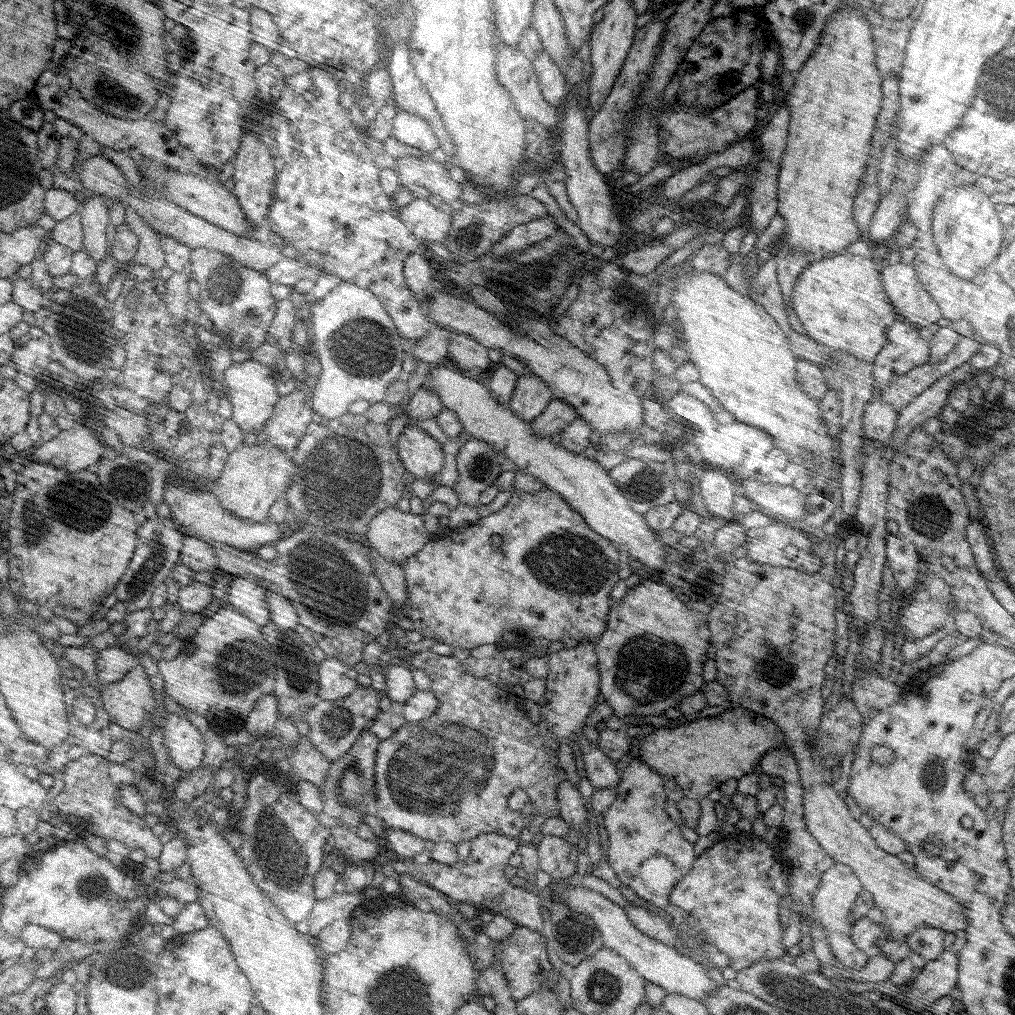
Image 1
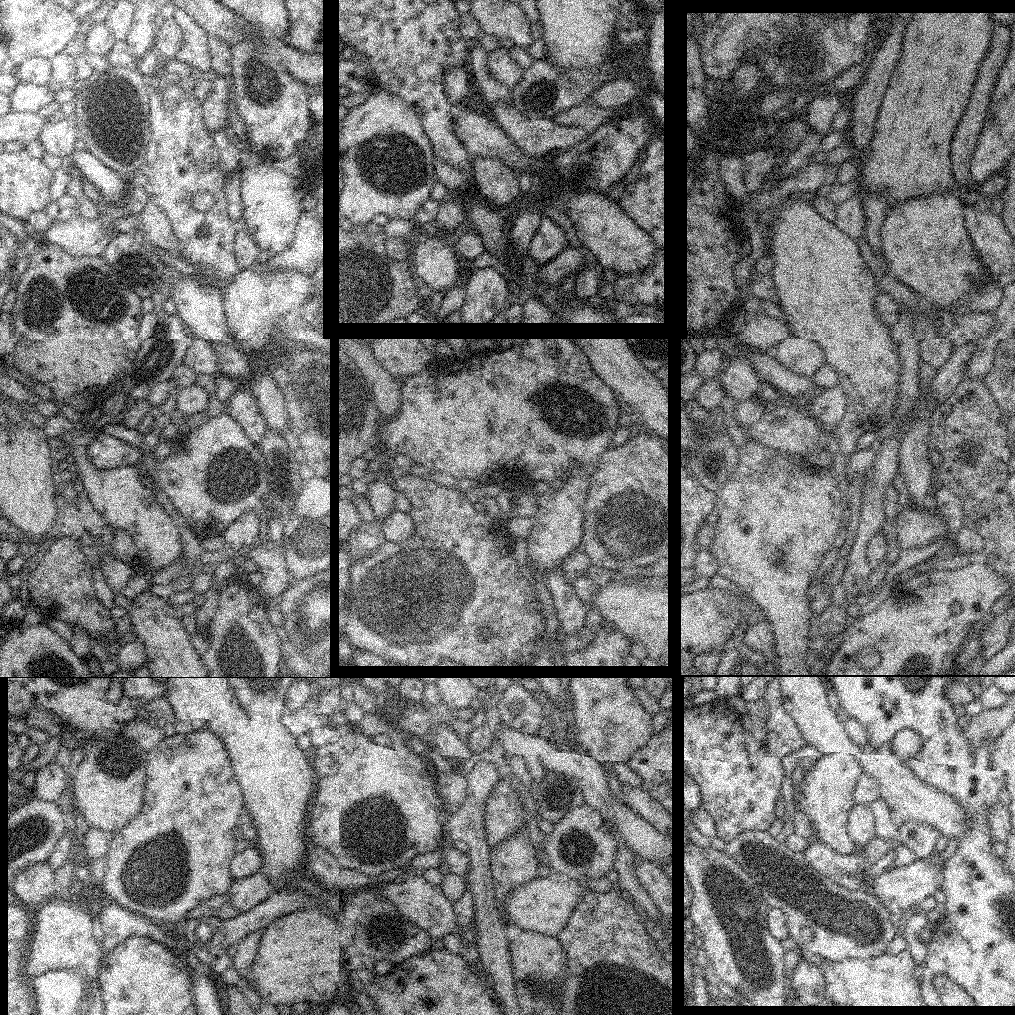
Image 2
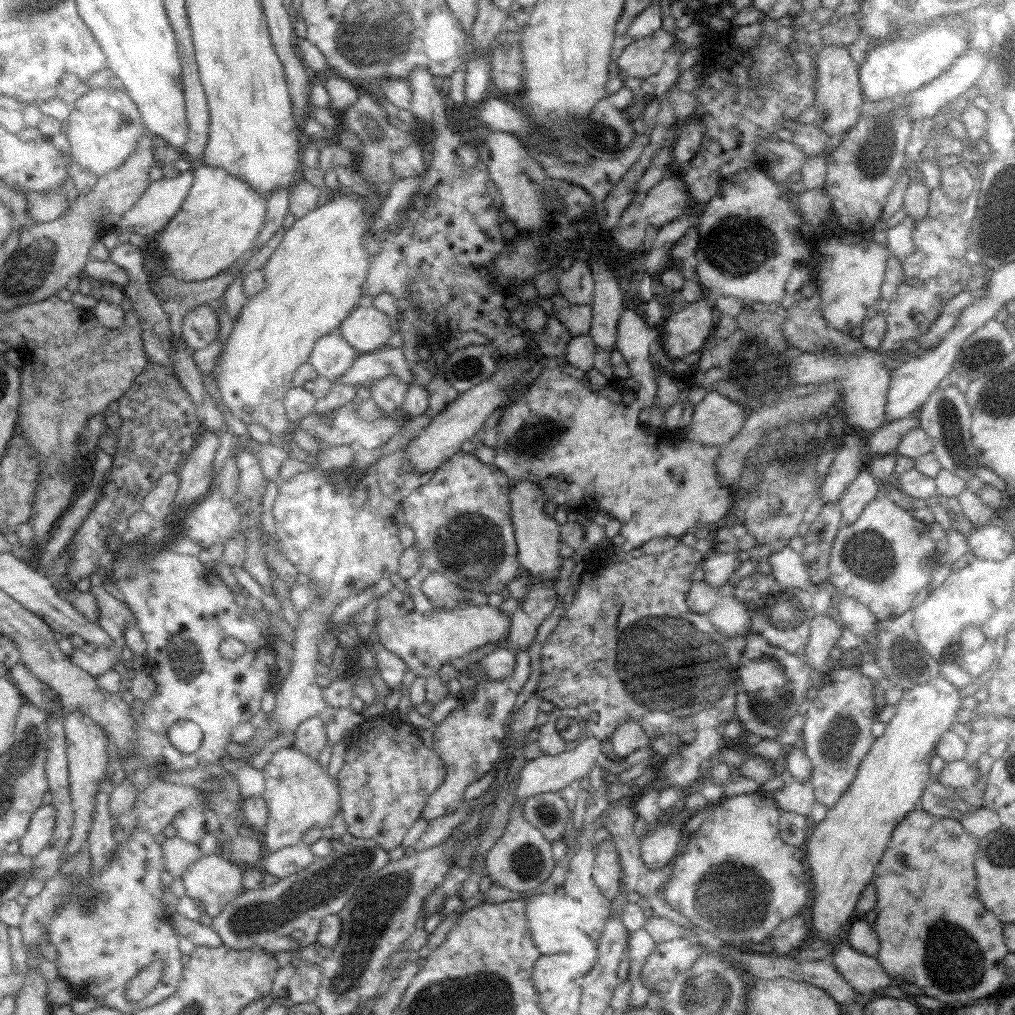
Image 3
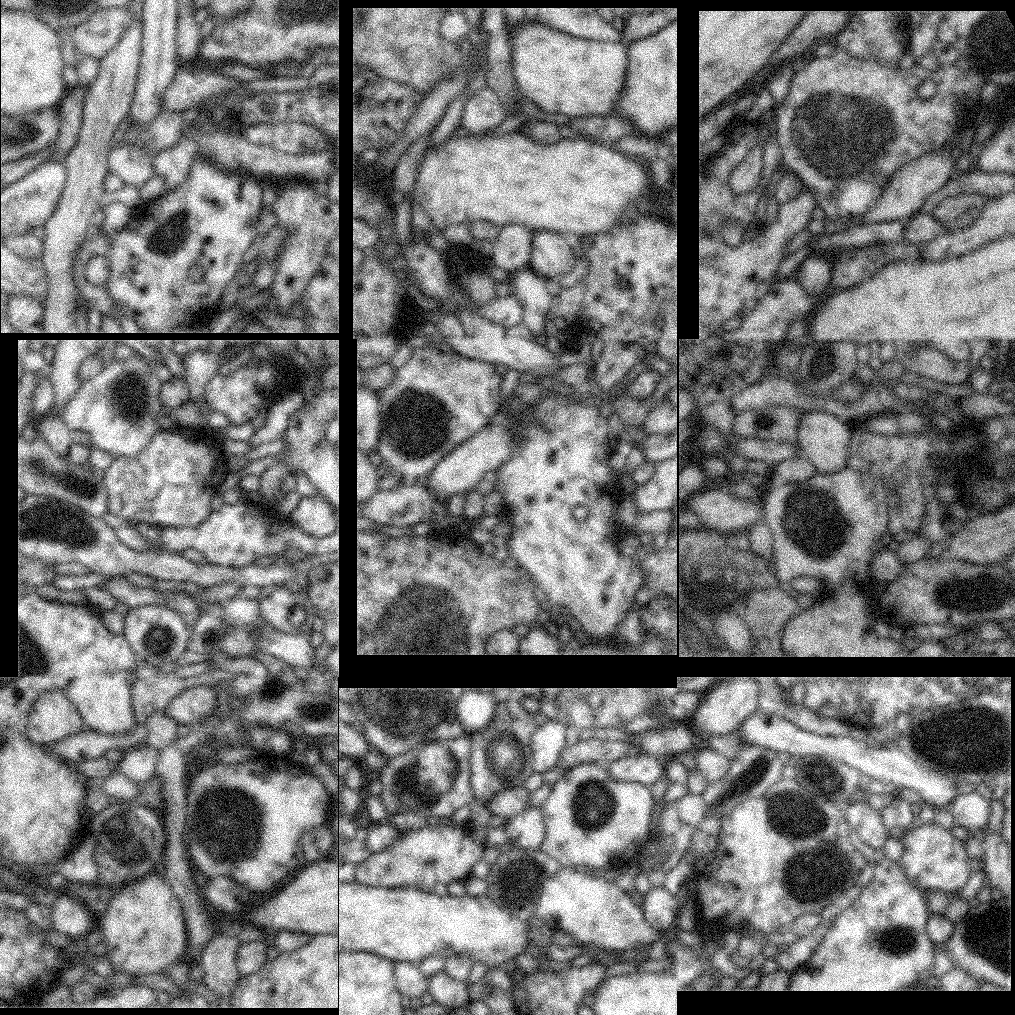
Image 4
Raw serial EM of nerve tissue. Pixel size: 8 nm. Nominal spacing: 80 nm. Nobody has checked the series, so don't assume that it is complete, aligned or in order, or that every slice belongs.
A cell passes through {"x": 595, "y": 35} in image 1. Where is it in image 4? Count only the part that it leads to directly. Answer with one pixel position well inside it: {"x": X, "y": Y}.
{"x": 904, "y": 195}

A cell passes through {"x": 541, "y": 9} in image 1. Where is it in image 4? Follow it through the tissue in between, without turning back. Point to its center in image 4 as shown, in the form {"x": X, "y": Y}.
{"x": 949, "y": 208}

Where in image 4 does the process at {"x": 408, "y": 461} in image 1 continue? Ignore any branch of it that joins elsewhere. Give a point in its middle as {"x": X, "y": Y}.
{"x": 715, "y": 510}

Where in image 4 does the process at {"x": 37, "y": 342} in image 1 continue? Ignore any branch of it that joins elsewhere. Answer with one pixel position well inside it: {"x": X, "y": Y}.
{"x": 969, "y": 810}

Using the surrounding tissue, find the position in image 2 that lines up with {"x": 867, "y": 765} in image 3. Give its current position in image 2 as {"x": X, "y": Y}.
{"x": 229, "y": 686}

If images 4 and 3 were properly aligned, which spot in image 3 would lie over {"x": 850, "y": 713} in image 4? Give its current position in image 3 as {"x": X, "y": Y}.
{"x": 937, "y": 299}

